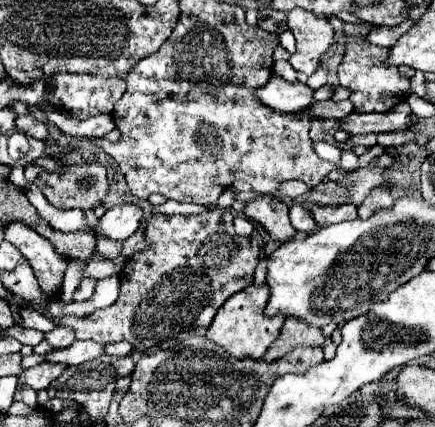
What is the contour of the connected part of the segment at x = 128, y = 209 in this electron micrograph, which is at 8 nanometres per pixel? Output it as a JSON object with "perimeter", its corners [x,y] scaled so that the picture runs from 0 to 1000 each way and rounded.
{"perimeter":[[[294,473],[253,487],[230,511],[230,543],[257,562],[290,562],[303,553],[326,515],[326,487],[322,478]]]}

